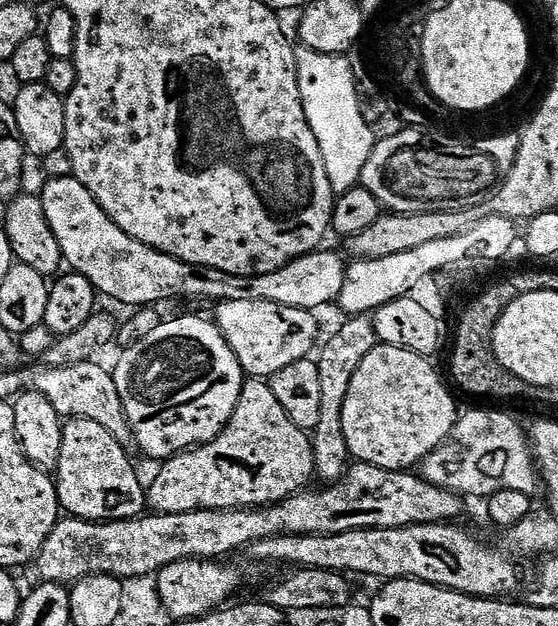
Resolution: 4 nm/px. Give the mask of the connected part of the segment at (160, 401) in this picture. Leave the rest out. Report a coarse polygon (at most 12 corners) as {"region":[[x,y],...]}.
{"region":[[166,318],[113,380],[164,461],[229,424],[247,376],[212,318]]}

